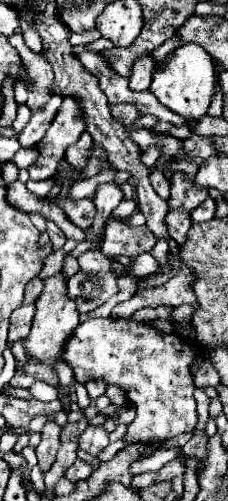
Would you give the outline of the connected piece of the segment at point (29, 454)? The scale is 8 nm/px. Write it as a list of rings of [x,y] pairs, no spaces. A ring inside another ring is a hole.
[[[30,445],[23,448],[20,453],[26,460],[27,466],[24,468],[22,473],[22,478],[28,478],[32,468],[37,464],[38,460],[35,453],[35,448],[31,447]]]

